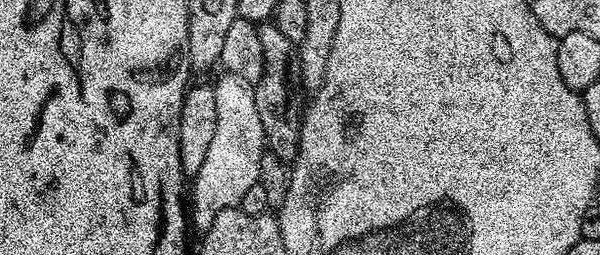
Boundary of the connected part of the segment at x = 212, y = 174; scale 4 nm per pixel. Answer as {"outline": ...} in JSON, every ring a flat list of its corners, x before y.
{"outline":[[227,73,220,75,219,79,213,80,216,89,216,134,212,136,212,145,208,145,200,173,192,177,194,208,189,208,188,219,198,233,205,233,209,229,216,213,229,207,238,207,244,193,260,182,262,157,268,151,252,84,242,77]]}

